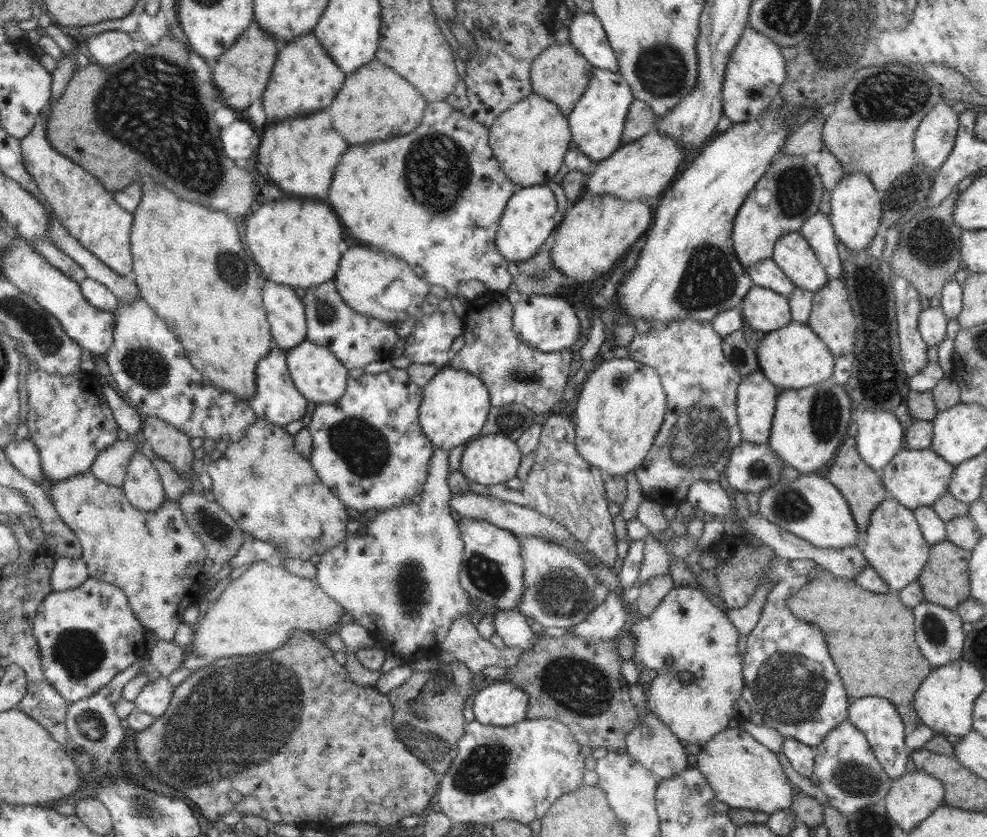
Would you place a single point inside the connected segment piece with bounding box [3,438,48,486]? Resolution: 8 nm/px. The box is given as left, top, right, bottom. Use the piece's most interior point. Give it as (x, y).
(23, 455)

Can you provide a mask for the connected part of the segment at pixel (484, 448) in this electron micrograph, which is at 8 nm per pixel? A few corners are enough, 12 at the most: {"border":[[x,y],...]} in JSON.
{"border":[[499,434],[472,439],[459,470],[467,482],[505,484],[523,454]]}

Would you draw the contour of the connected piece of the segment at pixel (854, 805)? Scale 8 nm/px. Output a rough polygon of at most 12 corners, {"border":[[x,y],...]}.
{"border":[[850,721],[828,732],[813,776],[848,817],[893,783]]}

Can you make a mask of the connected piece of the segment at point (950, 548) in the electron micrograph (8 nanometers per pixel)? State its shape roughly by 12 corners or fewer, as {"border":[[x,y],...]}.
{"border":[[931,545],[924,600],[955,610],[970,599],[971,551]]}

